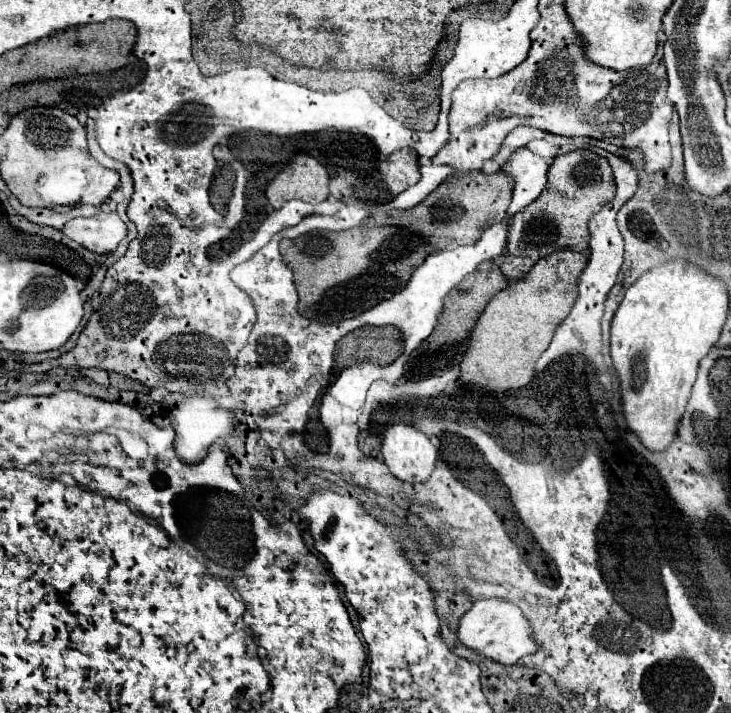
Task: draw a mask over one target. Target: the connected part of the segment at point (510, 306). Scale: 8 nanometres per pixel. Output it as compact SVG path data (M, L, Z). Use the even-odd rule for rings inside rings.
M562 249L542 257L524 279L512 281L504 291L494 295L472 329L470 347L460 363L458 381L486 391L526 387L534 377L538 357L546 351L556 327L564 321L576 301L576 281L586 267L586 261L586 255Z

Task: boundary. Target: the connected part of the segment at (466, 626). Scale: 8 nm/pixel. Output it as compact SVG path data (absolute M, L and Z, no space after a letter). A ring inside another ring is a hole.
M484 599L476 601L458 623L458 639L464 647L480 653L502 665L514 665L518 659L536 653L538 643L532 639L532 629L522 611L508 601L502 599Z

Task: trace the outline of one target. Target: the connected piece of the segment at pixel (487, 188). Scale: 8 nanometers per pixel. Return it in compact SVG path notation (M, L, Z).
M480 171L474 173L454 173L446 181L440 183L432 195L428 195L422 203L418 203L414 209L408 211L392 211L384 215L372 215L370 221L374 225L398 225L412 229L416 235L424 237L432 247L446 249L446 247L458 247L458 245L472 245L476 243L482 233L506 219L506 209L512 197L512 179L504 173L492 173L484 175Z

